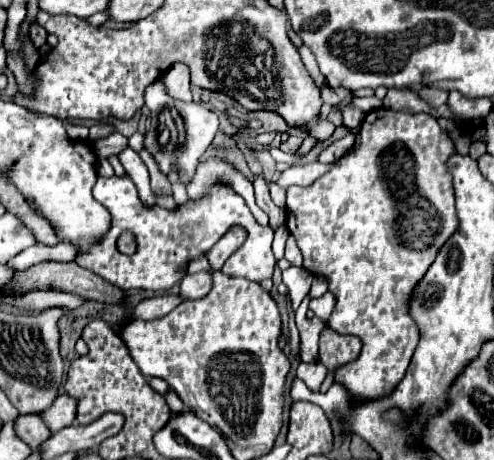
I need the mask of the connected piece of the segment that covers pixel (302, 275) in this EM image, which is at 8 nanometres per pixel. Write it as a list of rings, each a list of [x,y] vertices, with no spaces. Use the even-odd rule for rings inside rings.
[[[289,267],[287,271],[283,271],[283,283],[289,289],[289,299],[291,299],[293,309],[297,309],[303,297],[309,293],[311,281],[313,281],[313,273],[309,273],[307,269]]]

